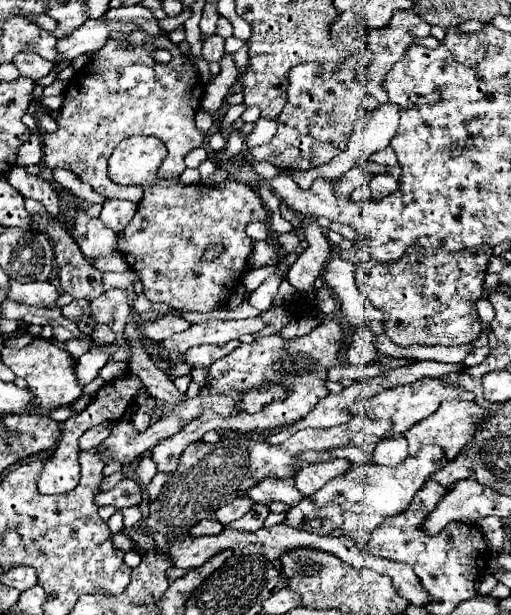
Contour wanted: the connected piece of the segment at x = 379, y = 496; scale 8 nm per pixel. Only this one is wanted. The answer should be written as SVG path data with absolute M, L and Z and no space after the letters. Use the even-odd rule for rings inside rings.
M431 444L431 446L423 446L415 456L409 456L407 460L403 460L403 464L397 464L397 466L363 464L363 466L351 468L347 474L343 474L343 476L331 480L329 484L325 484L319 492L313 494L313 498L303 498L301 504L293 506L287 512L285 524L293 526L293 528L299 528L307 520L323 518L325 520L323 526L321 528L311 528L311 532L331 534L331 530L341 526L345 510L351 510L351 512L357 512L357 514L379 514L379 516L401 514L411 504L411 498L415 496L415 492L419 488L423 488L427 478L433 472L437 472L439 468L443 468L447 462L449 460L443 454L443 448Z

